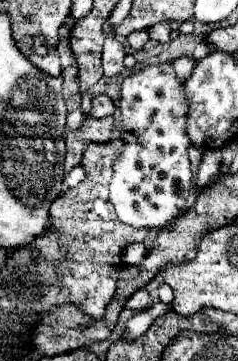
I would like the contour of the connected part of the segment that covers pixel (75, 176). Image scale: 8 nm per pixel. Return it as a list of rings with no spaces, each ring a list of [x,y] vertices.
[[[78,164],[78,166],[74,166],[74,168],[68,172],[68,176],[66,176],[66,184],[68,184],[68,188],[74,188],[74,186],[78,186],[84,178],[86,178],[86,174],[84,174],[84,166]]]

